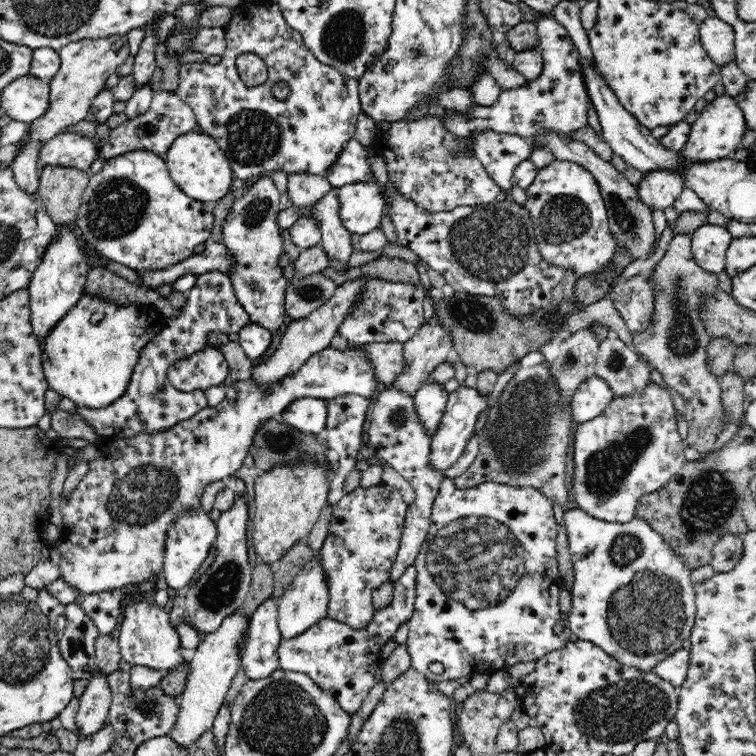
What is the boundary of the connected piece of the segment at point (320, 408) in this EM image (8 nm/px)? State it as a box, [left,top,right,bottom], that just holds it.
[280,398,326,434]

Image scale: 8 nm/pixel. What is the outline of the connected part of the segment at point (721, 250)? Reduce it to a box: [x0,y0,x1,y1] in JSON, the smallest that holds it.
[691,223,733,274]

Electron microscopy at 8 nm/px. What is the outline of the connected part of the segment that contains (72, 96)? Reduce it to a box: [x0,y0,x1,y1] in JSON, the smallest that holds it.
[10,35,130,193]

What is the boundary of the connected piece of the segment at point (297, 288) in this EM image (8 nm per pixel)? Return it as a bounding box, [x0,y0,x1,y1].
[285,273,338,321]

